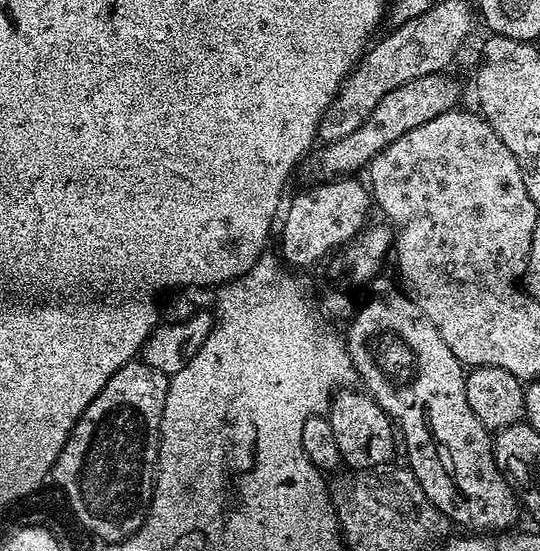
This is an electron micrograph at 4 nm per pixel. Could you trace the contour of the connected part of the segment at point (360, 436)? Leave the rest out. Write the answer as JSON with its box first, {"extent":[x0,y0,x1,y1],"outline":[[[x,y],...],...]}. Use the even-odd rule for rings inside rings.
{"extent":[326,388,398,471],"outline":[[[345,388],[333,394],[326,417],[333,428],[341,463],[345,467],[348,465],[349,471],[387,467],[395,459],[392,457],[395,456],[396,450],[398,454],[398,434],[394,423],[387,412],[372,399],[371,394],[358,388]]]}

